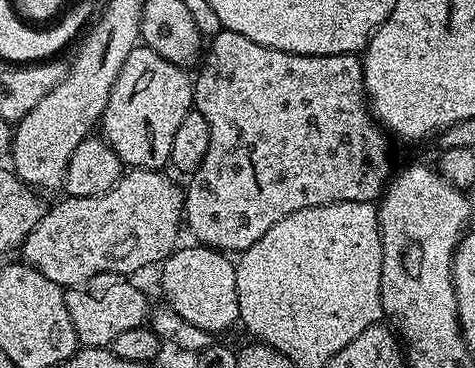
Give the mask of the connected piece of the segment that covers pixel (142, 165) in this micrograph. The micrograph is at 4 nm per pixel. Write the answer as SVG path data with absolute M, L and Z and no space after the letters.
M145 45L128 53L100 120L101 138L127 168L156 171L169 164L176 129L194 107L194 79L185 73Z

